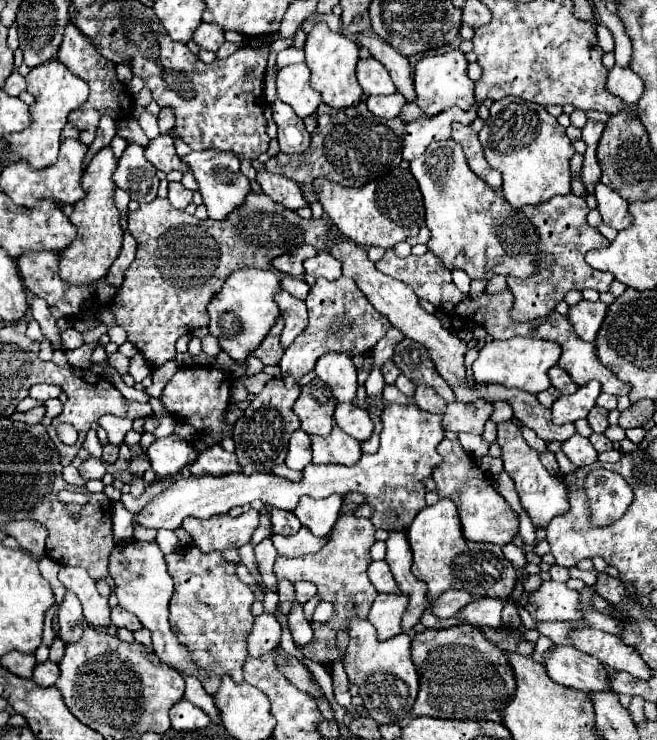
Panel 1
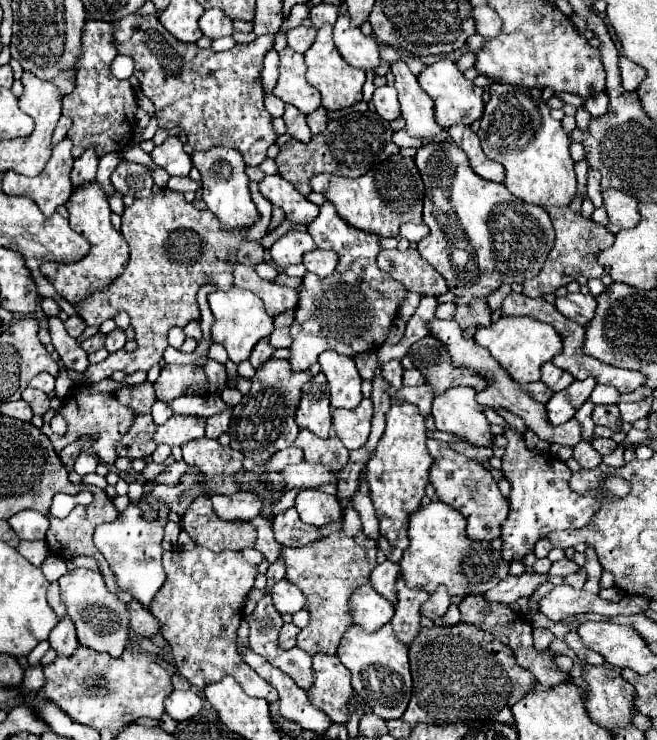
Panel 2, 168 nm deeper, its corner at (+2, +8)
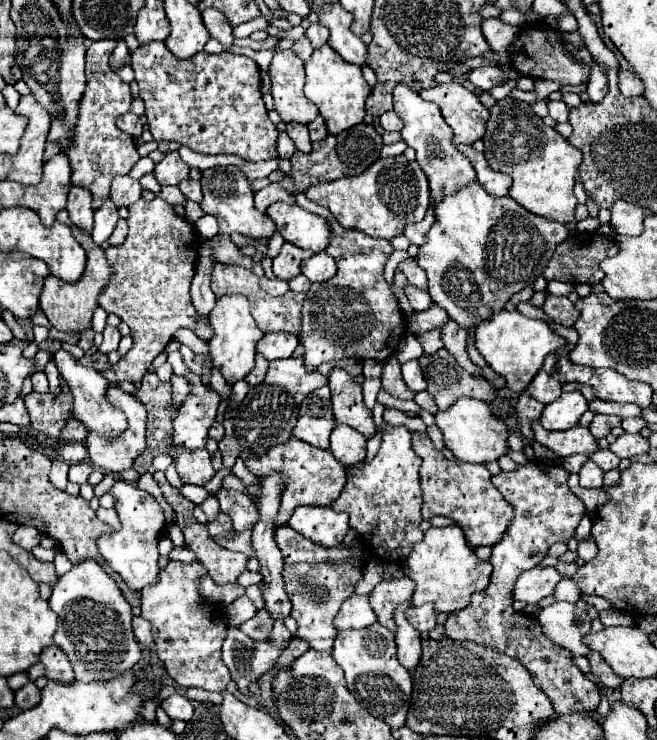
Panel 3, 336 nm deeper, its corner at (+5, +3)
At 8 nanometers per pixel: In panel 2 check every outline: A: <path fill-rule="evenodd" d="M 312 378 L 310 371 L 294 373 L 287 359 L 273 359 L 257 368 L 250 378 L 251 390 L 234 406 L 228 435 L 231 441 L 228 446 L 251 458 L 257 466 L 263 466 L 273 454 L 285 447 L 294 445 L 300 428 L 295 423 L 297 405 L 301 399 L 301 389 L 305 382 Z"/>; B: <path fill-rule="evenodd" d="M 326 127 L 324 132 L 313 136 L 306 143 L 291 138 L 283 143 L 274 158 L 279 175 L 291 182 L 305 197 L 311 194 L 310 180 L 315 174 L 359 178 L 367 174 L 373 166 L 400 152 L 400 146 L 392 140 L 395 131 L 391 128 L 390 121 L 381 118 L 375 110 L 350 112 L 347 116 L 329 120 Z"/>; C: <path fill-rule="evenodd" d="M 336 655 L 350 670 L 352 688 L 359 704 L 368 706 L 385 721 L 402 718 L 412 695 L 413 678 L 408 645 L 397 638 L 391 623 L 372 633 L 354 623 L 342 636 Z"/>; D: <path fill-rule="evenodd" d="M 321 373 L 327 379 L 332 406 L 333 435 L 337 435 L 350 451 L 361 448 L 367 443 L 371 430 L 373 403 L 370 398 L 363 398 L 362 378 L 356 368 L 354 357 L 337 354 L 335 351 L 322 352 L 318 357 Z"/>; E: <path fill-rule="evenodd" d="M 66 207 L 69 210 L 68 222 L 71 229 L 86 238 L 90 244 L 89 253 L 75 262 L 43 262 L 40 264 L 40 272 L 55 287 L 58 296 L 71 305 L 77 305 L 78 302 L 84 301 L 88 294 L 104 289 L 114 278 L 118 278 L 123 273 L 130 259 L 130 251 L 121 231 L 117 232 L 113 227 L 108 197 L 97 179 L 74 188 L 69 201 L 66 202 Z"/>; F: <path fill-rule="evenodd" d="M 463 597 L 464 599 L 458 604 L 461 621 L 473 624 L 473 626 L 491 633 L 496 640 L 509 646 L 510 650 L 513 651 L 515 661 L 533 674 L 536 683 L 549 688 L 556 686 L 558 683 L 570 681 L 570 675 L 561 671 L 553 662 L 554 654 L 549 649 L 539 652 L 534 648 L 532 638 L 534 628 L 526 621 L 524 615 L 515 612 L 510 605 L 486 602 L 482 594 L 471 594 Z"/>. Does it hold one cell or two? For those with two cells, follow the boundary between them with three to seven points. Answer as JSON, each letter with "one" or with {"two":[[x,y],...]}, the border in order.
{"A":"one","B":"one","C":"one","D":{"two":[[363,398],[354,408],[335,407],[332,409]]},"E":"one","F":"one"}

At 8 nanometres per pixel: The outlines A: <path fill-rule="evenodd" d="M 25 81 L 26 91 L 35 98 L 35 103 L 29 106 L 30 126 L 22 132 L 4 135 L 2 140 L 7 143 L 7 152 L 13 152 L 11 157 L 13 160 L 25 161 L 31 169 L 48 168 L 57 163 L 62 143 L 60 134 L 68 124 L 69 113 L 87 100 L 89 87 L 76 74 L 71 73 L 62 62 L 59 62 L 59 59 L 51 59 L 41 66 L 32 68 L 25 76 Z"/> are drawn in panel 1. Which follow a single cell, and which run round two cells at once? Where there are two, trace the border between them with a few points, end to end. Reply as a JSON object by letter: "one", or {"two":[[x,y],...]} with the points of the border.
{"A":"one"}

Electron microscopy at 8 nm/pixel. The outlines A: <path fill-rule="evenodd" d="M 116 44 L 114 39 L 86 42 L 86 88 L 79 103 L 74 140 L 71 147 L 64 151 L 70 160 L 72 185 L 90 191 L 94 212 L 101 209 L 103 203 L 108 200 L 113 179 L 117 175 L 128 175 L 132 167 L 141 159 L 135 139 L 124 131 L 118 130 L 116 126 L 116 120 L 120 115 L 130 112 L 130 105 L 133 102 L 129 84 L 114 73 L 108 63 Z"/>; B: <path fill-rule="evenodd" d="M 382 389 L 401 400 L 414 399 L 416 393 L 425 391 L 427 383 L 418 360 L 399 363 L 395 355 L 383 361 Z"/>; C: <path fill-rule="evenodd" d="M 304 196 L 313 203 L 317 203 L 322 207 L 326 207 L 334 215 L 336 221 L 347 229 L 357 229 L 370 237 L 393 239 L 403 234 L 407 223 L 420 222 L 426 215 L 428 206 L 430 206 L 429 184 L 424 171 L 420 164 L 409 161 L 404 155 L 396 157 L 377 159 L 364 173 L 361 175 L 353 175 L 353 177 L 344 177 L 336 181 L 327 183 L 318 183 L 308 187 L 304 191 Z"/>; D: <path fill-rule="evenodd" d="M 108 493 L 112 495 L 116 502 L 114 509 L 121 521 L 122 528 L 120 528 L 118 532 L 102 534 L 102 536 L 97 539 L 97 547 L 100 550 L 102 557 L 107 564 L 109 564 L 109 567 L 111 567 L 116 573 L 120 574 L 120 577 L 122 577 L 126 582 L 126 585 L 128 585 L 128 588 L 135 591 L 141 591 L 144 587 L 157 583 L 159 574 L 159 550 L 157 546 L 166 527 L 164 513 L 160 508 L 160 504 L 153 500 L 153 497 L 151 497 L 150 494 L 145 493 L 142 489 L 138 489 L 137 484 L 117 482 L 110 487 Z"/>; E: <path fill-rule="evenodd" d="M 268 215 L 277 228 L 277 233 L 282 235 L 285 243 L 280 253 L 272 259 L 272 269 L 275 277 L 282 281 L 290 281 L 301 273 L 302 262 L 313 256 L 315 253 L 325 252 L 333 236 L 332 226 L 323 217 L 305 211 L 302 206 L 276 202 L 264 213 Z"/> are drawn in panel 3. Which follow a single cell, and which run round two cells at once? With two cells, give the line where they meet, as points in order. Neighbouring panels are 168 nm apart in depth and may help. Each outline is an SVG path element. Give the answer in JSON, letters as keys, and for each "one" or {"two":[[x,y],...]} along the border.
{"A":"one","B":{"two":[[401,364],[400,374],[405,384],[416,392]]},"C":"one","D":"one","E":{"two":[[286,242],[291,242],[299,248],[308,249],[314,253]]}}

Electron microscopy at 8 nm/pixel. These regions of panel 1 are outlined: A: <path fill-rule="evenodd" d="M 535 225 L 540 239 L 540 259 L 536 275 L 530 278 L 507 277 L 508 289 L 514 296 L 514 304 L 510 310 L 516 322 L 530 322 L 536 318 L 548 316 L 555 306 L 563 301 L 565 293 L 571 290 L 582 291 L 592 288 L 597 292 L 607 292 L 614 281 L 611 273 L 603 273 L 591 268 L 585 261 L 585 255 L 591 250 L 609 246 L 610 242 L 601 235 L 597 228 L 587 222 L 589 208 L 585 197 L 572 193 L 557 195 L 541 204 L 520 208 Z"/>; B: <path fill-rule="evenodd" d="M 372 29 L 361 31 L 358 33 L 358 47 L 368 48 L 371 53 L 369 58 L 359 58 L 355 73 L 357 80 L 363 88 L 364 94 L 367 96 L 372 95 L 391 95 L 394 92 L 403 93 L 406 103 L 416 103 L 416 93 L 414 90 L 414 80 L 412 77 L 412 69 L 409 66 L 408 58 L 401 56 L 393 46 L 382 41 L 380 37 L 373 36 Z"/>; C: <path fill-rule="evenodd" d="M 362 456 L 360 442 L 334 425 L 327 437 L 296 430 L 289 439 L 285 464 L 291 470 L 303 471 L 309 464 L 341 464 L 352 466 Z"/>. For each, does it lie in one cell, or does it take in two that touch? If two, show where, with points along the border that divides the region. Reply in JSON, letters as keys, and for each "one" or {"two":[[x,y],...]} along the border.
{"A":"one","B":{"two":[[370,56],[375,57],[386,69],[396,90]]},"C":{"two":[[310,435],[310,449],[312,463]]}}

